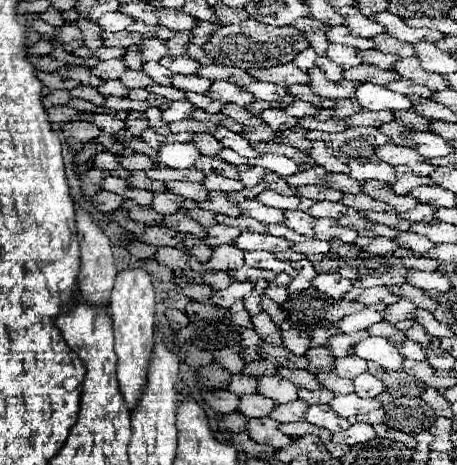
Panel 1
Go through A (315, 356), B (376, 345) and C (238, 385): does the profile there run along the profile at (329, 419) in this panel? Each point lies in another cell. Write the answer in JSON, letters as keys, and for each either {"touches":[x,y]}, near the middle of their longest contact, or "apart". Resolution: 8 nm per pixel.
{"A":"apart","B":"apart","C":"apart"}

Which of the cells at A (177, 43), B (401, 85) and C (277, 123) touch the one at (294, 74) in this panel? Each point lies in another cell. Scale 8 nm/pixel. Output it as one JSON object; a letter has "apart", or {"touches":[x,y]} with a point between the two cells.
{"A":"apart","B":"apart","C":"apart"}

